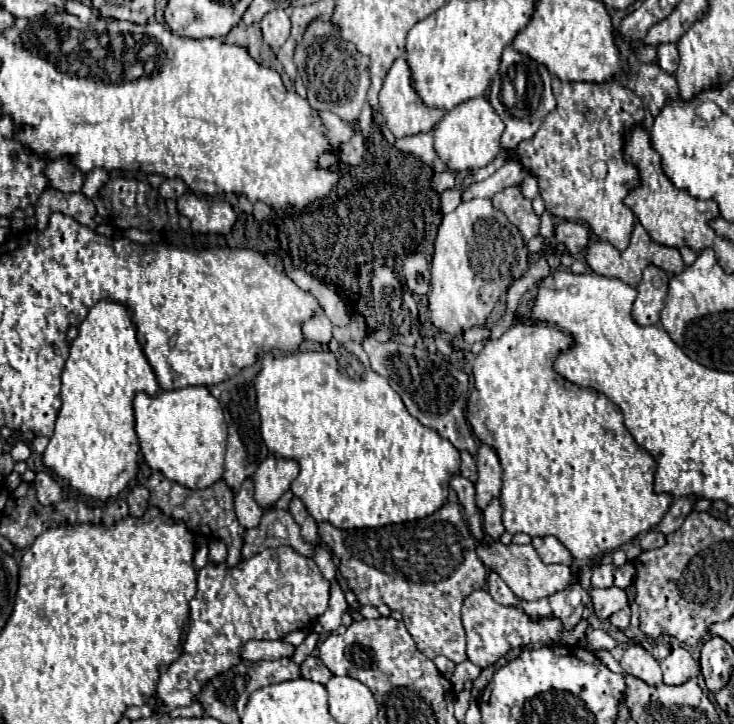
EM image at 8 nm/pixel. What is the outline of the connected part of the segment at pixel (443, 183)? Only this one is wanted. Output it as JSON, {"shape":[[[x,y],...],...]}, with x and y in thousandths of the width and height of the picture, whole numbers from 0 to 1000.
{"shape":[[[605,236],[602,239],[591,240],[587,256],[589,260],[598,268],[605,267],[605,264],[617,261],[620,258],[620,239],[613,236]]]}

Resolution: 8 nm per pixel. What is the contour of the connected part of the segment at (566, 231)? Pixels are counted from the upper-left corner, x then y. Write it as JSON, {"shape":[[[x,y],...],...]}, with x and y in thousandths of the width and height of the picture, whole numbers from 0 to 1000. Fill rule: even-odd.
{"shape":[[[766,305],[763,311],[757,311],[755,322],[757,322],[760,336],[766,336],[782,355],[790,352],[801,341],[801,333],[804,333],[801,316],[790,308],[779,308],[779,305]]]}

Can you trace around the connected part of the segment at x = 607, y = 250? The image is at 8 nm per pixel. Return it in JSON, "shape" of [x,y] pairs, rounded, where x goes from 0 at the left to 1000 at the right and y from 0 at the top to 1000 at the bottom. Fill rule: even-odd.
{"shape":[[[866,308],[864,311],[864,319],[861,319],[861,330],[858,330],[858,338],[853,347],[842,347],[837,338],[831,338],[828,333],[815,333],[815,336],[807,336],[798,347],[798,363],[804,366],[804,372],[815,380],[823,380],[823,383],[842,383],[847,385],[853,394],[858,396],[866,396],[875,385],[875,374],[877,369],[883,366],[894,366],[899,372],[905,372],[907,377],[916,377],[916,380],[924,380],[926,374],[932,374],[932,360],[924,349],[924,344],[916,344],[916,341],[907,341],[907,338],[899,338],[899,336],[891,336],[883,325],[883,319]]]}

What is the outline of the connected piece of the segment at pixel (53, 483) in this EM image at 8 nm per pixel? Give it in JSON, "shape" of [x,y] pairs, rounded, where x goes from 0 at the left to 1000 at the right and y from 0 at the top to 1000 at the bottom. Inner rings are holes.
{"shape":[[[49,653],[46,673],[49,673],[52,692],[60,698],[79,695],[84,689],[84,673],[68,653]]]}

